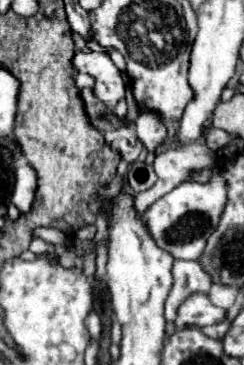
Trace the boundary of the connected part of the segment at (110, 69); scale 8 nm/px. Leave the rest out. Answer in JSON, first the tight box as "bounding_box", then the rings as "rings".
{"bounding_box":[72,51,126,111],"rings":[[[76,51],[72,63],[74,63],[76,71],[88,73],[96,79],[96,85],[94,85],[96,97],[102,103],[106,103],[108,111],[114,111],[118,101],[124,97],[126,87],[124,87],[124,81],[122,81],[122,71],[114,65],[110,55]]]}

